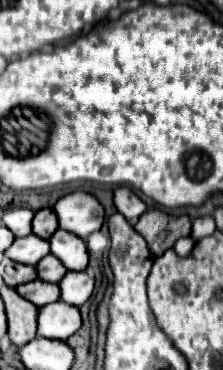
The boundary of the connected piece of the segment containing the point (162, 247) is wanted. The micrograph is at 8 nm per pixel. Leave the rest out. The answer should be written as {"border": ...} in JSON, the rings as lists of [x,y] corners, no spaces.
{"border":[[[148,209],[136,223],[136,231],[146,239],[154,257],[160,257],[178,239],[188,237],[192,219],[188,215],[168,215],[160,209]]]}

